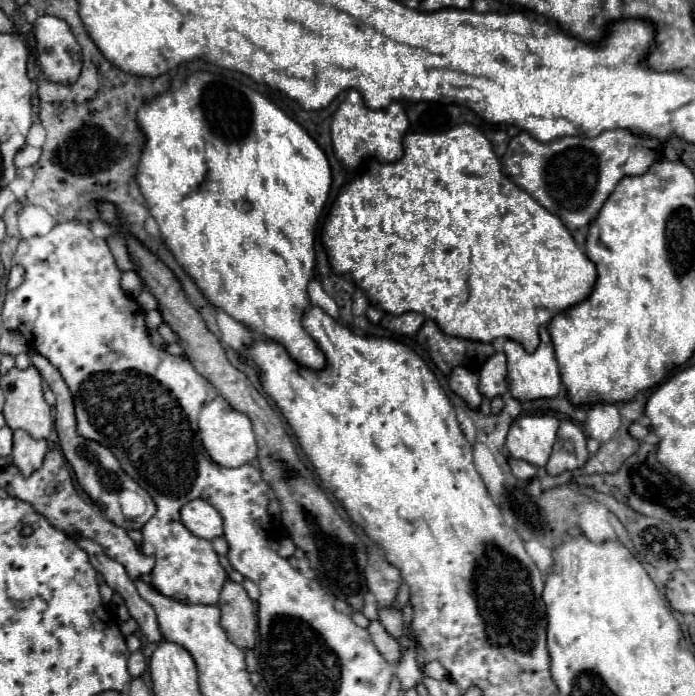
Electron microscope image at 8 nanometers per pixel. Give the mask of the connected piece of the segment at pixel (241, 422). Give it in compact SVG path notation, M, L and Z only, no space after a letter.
M216 397L208 405L204 405L204 409L200 411L200 417L198 417L198 425L200 425L202 445L218 465L240 467L240 465L252 463L256 459L256 439L252 433L250 419L244 413L230 409L230 405L222 397Z

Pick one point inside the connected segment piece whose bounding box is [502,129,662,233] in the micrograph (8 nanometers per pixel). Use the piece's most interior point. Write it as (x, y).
(572, 177)

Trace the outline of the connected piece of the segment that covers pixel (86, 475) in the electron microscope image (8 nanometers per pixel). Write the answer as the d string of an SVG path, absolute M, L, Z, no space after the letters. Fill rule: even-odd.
M30 351L30 361L32 361L32 365L40 371L40 375L42 375L44 381L48 383L48 387L54 391L54 395L58 397L58 399L56 399L56 431L58 431L58 439L60 439L60 447L62 447L62 451L64 451L64 457L66 457L66 461L72 465L80 487L92 497L92 501L94 501L96 507L106 515L106 519L114 521L114 525L124 527L124 529L142 529L142 525L156 513L156 505L154 505L152 497L150 497L132 477L128 477L128 475L122 471L118 459L110 453L110 449L106 449L104 445L98 445L98 443L92 445L92 443L86 441L84 437L78 437L78 433L76 433L76 417L74 417L72 395L70 395L70 391L68 391L68 387L66 387L66 383L64 383L64 379L62 379L62 375L60 375L60 371L58 371L46 357L42 357L42 355L36 353L36 351ZM122 489L132 489L132 491L140 493L140 495L146 499L148 507L146 507L146 513L144 513L142 517L138 517L138 519L126 519L126 517L122 515L120 505L118 505L118 493L120 493Z

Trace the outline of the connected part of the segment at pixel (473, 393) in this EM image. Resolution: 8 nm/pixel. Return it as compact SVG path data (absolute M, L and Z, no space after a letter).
M458 367L458 369L452 369L448 379L450 379L450 389L458 397L462 397L470 409L478 409L480 407L482 395L478 393L478 373Z

